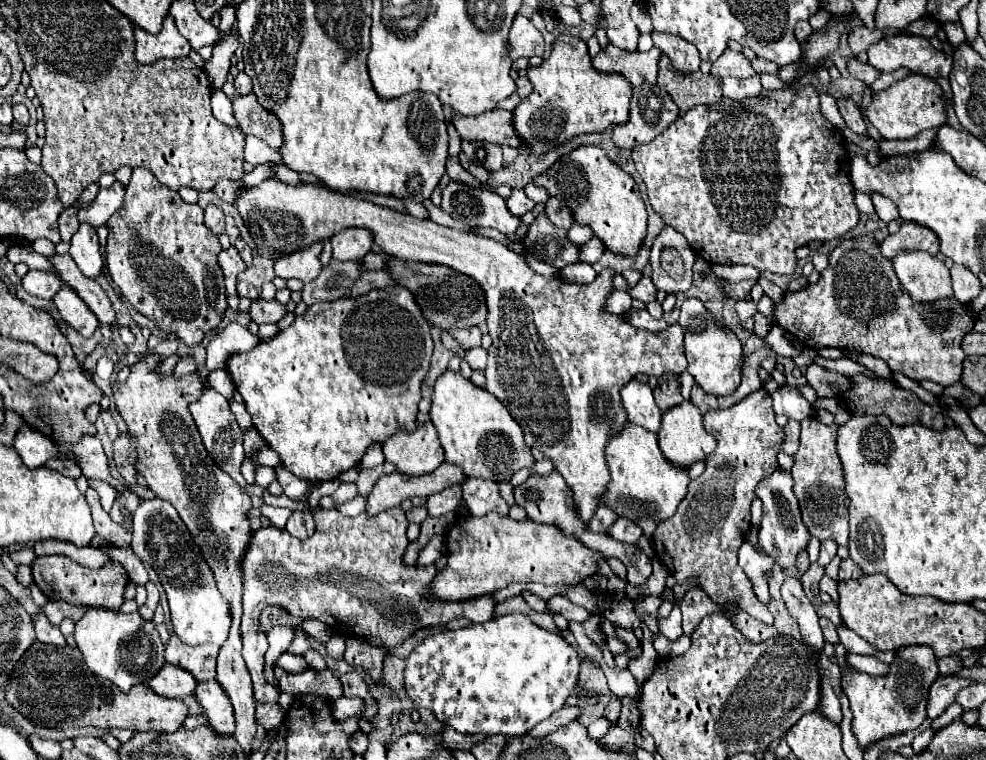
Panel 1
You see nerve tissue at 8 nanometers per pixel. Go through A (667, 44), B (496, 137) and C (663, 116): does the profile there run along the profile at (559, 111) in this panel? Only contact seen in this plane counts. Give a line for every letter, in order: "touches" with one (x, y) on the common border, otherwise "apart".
A: apart
B: touches (516, 131)
C: touches (629, 110)

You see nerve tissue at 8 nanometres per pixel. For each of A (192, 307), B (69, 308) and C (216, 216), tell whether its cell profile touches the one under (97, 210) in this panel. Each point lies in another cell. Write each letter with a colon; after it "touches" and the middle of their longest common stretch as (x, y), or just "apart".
A: touches (120, 207)
B: apart
C: apart

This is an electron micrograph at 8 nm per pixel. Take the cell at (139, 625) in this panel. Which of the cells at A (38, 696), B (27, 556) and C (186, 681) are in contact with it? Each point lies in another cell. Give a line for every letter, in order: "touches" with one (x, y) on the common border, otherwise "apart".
A: touches (102, 677)
B: apart
C: touches (156, 673)

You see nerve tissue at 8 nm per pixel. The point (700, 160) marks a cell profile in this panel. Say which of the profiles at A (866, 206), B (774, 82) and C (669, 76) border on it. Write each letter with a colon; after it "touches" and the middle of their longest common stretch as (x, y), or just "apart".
A: touches (854, 202)
B: touches (777, 88)
C: touches (702, 104)

